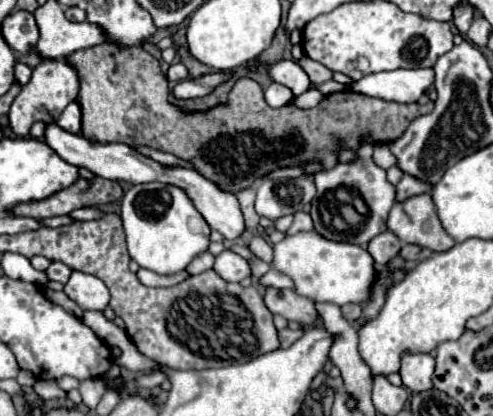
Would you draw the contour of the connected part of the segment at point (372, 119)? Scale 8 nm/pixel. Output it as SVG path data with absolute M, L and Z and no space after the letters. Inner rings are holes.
M104 43L76 51L66 61L76 65L80 73L80 95L76 101L80 101L82 107L82 135L86 139L98 143L126 141L128 145L146 145L158 151L172 153L188 161L202 177L216 183L222 191L228 193L238 193L250 187L254 181L262 179L264 175L284 167L300 167L310 161L316 161L324 169L332 169L338 163L340 149L356 151L368 139L378 145L392 143L394 139L402 137L412 119L426 115L434 109L432 101L428 101L426 105L394 103L352 91L326 95L312 109L298 109L296 105L272 109L264 101L262 87L250 77L240 77L230 89L226 103L220 103L208 111L184 111L168 101L168 79L164 77L158 61L142 47L120 47L118 43Z

